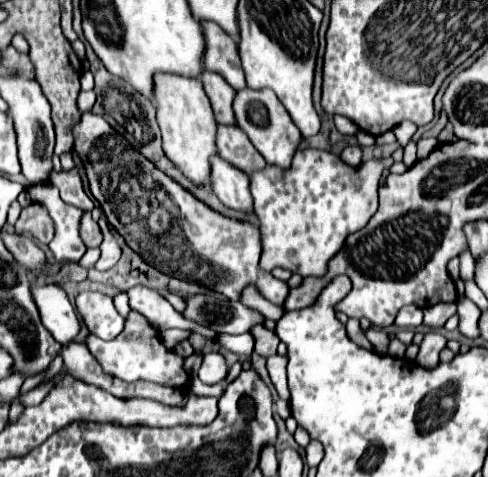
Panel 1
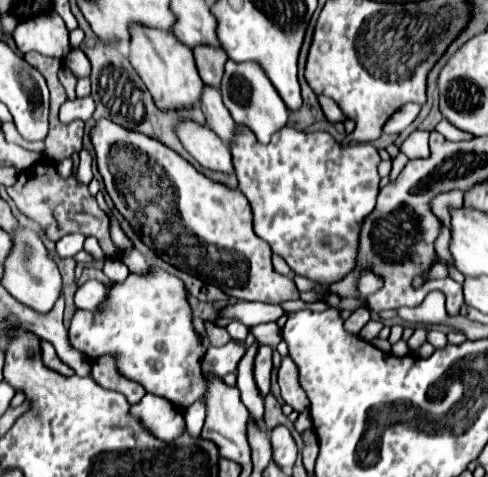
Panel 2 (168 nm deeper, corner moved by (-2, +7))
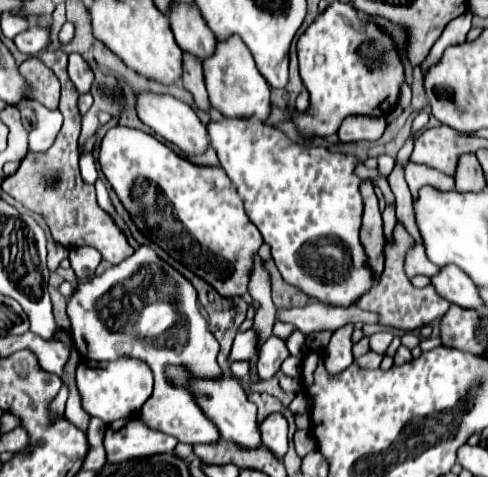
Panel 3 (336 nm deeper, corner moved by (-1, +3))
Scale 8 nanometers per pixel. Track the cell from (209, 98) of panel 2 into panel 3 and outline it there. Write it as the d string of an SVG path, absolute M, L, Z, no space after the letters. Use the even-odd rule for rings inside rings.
M183 52L183 76L181 76L181 84L193 94L197 106L201 110L207 110L209 98L207 98L207 90L205 90L205 82L203 82L203 68L199 60L193 60L193 56L189 56L189 52Z

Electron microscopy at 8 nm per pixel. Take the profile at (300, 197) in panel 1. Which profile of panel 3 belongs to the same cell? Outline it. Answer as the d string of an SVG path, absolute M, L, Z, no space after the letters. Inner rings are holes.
M223 118L207 124L211 146L217 150L219 162L233 180L249 220L259 228L263 240L271 246L271 256L287 284L297 286L311 298L331 306L351 306L357 298L367 294L377 278L367 266L367 254L359 242L363 200L359 194L361 178L353 174L357 160L345 154L331 154L321 146L303 146L289 140L283 132L269 124L253 124L241 118ZM335 248L341 250L341 260L335 260Z

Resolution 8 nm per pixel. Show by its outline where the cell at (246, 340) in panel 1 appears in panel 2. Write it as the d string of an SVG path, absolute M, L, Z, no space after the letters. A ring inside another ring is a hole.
M276 322L258 324L258 326L250 328L250 332L252 332L252 336L256 338L256 342L258 342L260 346L262 346L262 344L266 344L266 346L276 348L276 346L280 344L280 340L282 340L282 330L278 328L278 324L276 324Z

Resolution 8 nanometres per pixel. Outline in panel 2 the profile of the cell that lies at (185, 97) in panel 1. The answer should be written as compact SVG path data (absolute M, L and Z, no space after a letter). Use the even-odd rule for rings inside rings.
M134 26L132 28L132 40L130 40L130 64L150 90L154 104L160 110L190 110L200 106L200 96L204 92L202 78L198 76L194 54L190 48L186 48L182 42L178 42L170 32L152 30Z

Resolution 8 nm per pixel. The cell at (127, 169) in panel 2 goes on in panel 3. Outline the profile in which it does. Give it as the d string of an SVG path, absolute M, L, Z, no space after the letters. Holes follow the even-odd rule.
M115 126L107 130L99 150L99 164L111 188L129 210L133 222L149 240L157 242L165 252L169 252L169 256L183 262L191 272L209 282L221 296L231 298L243 296L247 292L249 272L253 264L251 258L263 244L263 238L255 224L247 218L243 202L233 188L233 182L229 180L229 176L225 176L225 170L221 166L193 164L187 158L177 156L157 138L125 126Z

